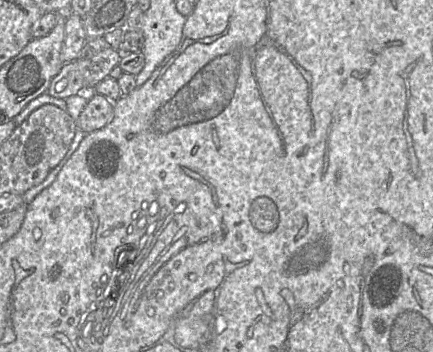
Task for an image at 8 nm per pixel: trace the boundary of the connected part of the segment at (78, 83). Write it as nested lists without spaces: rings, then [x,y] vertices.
[[[74,60],[63,65],[61,71],[53,78],[47,94],[56,98],[66,99],[77,94],[92,96],[96,92],[85,89],[85,78],[80,61]]]

